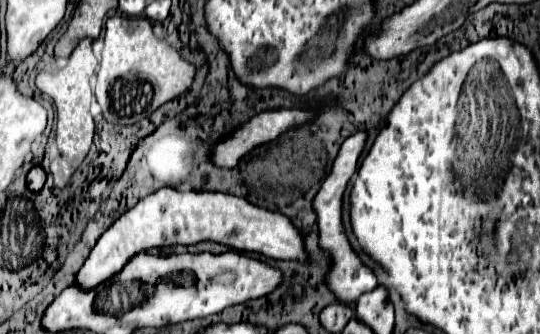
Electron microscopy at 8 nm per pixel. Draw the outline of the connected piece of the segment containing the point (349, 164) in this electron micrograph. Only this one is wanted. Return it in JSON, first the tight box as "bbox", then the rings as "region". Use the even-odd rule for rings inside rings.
{"bbox":[313,131,377,303],"region":[[[357,131],[355,135],[351,135],[349,139],[345,139],[345,143],[341,145],[339,155],[337,155],[333,167],[331,167],[329,177],[323,181],[323,187],[319,189],[319,193],[313,199],[313,209],[315,209],[317,217],[319,217],[319,245],[321,245],[321,249],[327,249],[331,253],[331,257],[333,257],[333,267],[327,273],[327,285],[337,295],[337,299],[341,303],[353,303],[353,301],[359,299],[359,295],[363,295],[367,291],[373,291],[377,287],[375,273],[361,261],[359,253],[353,251],[351,243],[347,241],[347,233],[345,233],[343,219],[341,219],[343,195],[345,195],[345,189],[347,189],[349,179],[357,171],[357,161],[359,161],[359,157],[363,153],[365,143],[367,143],[365,131],[363,133]]]}

